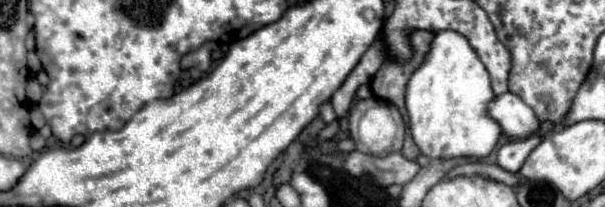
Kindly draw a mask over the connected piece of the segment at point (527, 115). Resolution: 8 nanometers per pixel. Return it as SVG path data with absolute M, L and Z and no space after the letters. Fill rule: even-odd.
M505 92L487 104L487 114L501 126L509 140L523 140L539 130L539 118L517 94Z

